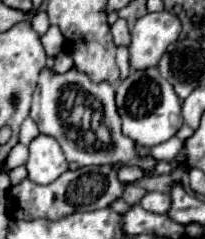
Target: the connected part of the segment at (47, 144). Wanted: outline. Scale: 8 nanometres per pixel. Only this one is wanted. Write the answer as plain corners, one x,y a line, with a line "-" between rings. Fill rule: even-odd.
39,134
29,144
29,160
25,166
29,170
29,180
35,184
51,184
69,170
61,146
55,138
45,134

